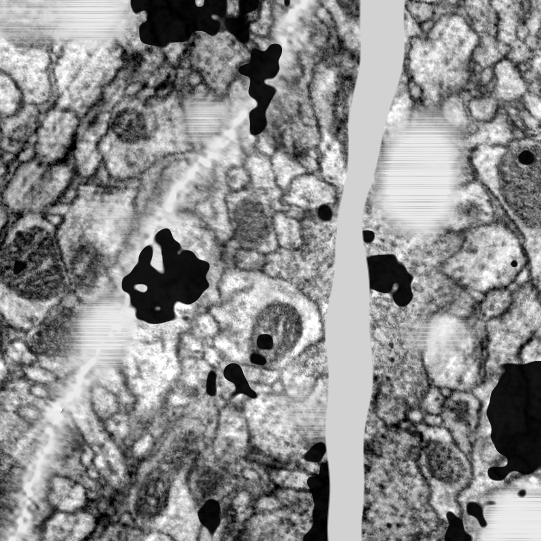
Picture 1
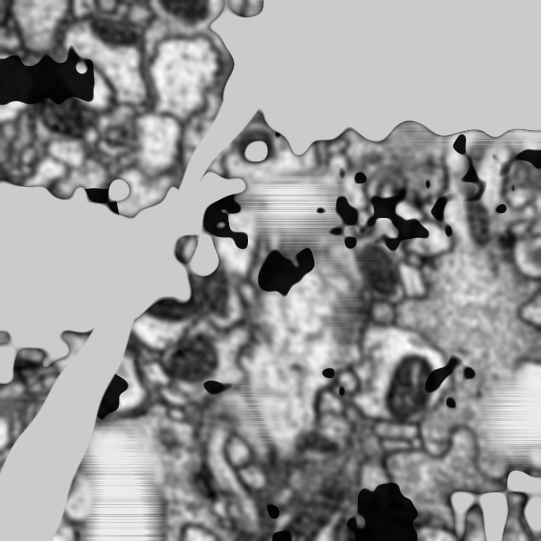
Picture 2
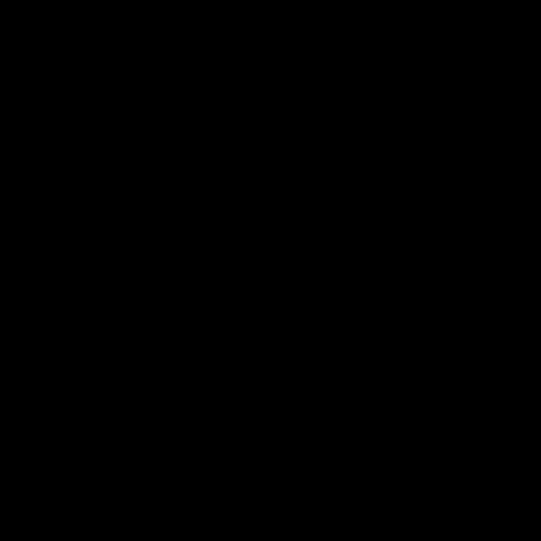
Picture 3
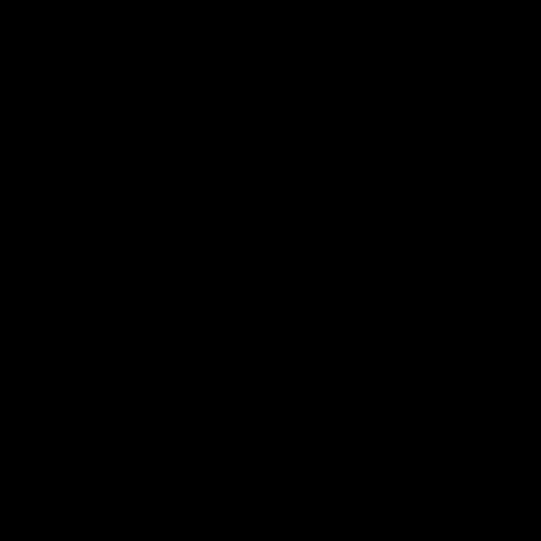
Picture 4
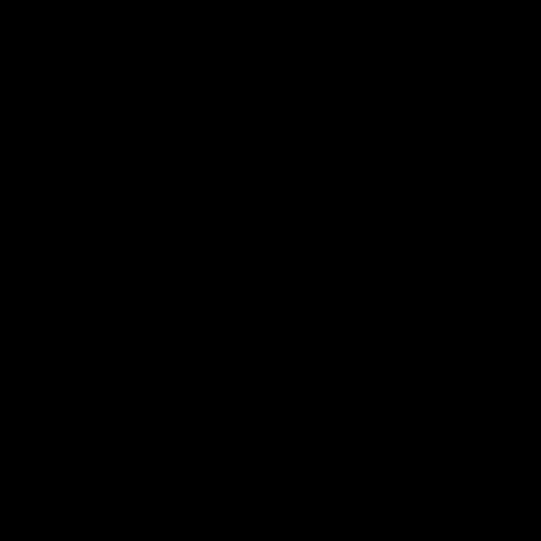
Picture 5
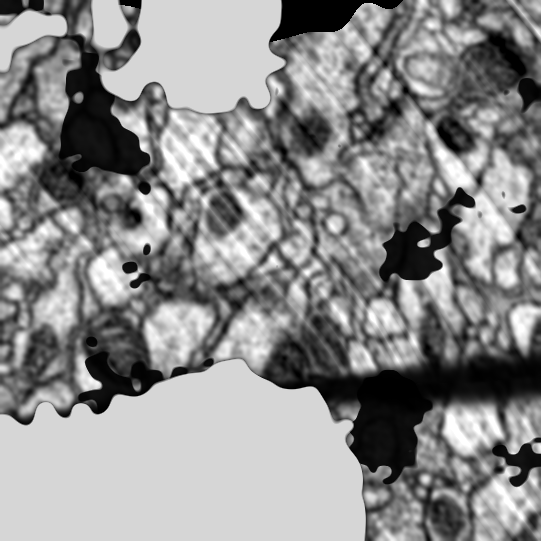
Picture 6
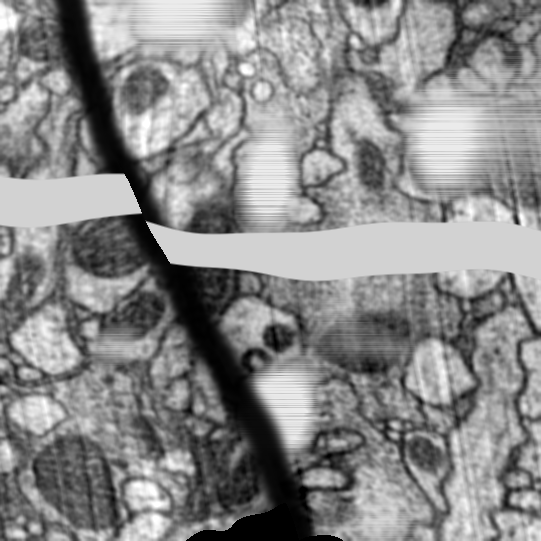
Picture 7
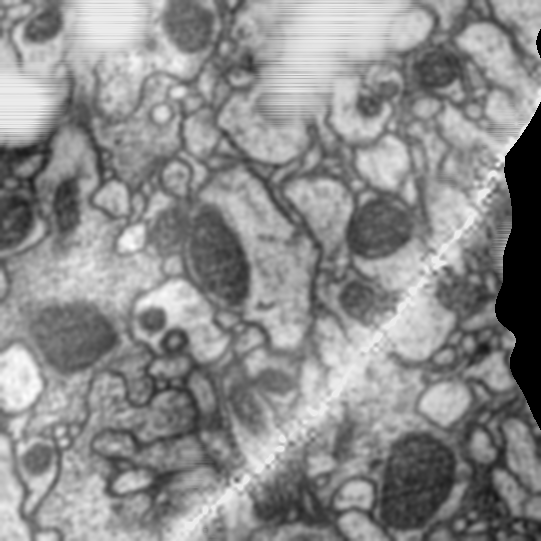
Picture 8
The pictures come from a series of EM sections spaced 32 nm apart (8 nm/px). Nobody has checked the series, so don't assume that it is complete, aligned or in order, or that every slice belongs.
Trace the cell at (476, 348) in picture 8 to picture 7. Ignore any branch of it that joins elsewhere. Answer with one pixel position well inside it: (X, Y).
(2, 365)

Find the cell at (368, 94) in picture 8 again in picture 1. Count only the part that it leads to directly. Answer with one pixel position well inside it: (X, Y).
(57, 129)

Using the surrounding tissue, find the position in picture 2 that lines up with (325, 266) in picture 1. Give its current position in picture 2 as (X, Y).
(446, 314)

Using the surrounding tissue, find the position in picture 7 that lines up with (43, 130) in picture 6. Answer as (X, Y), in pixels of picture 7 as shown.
(17, 1)

